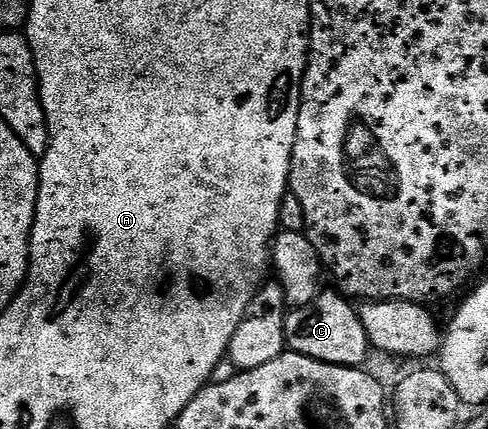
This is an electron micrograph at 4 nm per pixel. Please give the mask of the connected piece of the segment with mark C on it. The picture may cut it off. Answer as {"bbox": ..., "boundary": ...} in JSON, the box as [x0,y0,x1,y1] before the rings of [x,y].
{"bbox":[286,290,370,368],"boundary":[[[321,290],[310,305],[289,310],[286,317],[287,350],[323,363],[363,368],[367,364],[364,362],[368,359],[370,344],[360,320],[360,312],[339,290],[331,290]]]}

